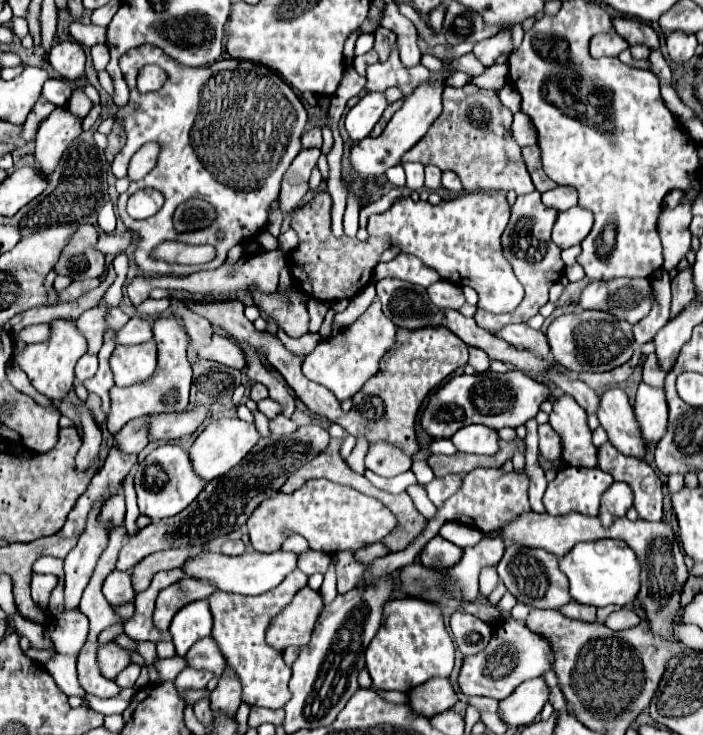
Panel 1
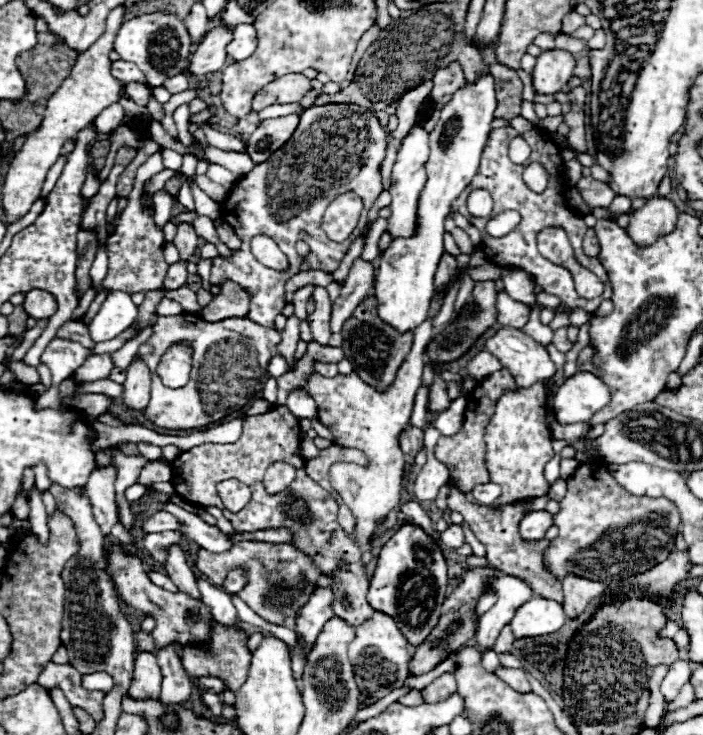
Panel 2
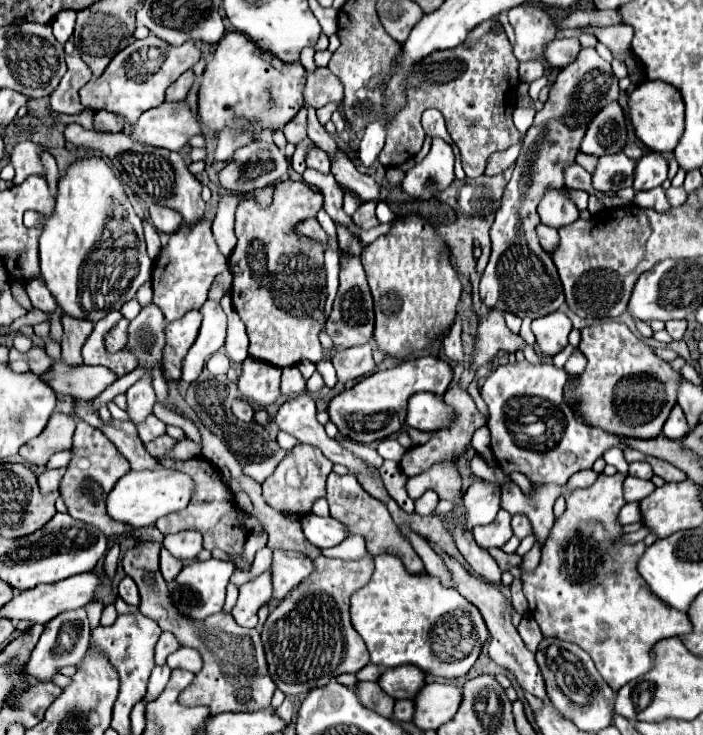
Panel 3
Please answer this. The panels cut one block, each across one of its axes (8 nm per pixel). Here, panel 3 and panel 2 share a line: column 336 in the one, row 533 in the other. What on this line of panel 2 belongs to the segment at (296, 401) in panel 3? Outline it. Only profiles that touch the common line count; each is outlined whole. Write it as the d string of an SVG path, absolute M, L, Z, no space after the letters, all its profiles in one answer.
M452 524L446 532L440 534L440 542L448 548L460 548L464 544L464 532L462 532L462 526L458 524Z

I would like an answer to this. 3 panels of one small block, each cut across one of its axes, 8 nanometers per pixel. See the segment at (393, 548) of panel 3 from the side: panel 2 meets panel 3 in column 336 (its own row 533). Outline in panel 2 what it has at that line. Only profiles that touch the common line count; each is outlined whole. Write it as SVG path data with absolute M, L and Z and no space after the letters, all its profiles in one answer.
M450 482L450 494L448 494L448 508L450 510L456 510L464 516L464 522L470 524L472 532L476 534L476 538L484 544L486 548L486 560L490 562L490 566L498 568L500 572L504 574L512 574L516 578L522 578L536 594L544 596L544 598L552 598L552 600L558 600L562 598L562 584L556 582L542 566L542 556L544 556L544 550L548 548L548 540L542 538L542 540L524 540L520 536L520 530L518 530L518 524L520 524L520 518L524 514L524 508L520 504L504 504L500 510L494 510L492 506L478 506L478 504L472 504L464 498L464 492L454 484Z

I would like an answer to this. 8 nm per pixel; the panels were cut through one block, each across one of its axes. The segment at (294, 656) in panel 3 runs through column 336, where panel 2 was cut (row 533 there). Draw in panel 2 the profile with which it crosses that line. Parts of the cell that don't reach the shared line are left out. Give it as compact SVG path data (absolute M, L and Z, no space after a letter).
M602 460L582 464L576 474L568 480L568 490L560 502L560 510L554 516L554 524L560 528L558 538L550 542L544 552L544 564L556 580L564 580L568 574L588 578L588 580L626 580L638 576L652 566L660 564L674 550L674 538L680 528L680 514L672 502L666 498L648 498L634 496L616 486L616 480L608 474L608 468L602 466Z

